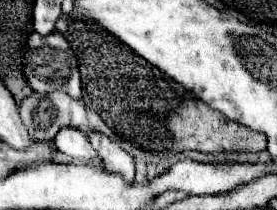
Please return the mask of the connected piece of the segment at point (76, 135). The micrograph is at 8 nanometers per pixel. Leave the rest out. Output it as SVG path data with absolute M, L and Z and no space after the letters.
M65 126L57 132L55 146L57 146L59 152L69 154L73 158L91 160L91 158L97 156L97 152L91 148L91 144L87 140L87 134L83 130L77 130L77 128L71 128L71 126Z

